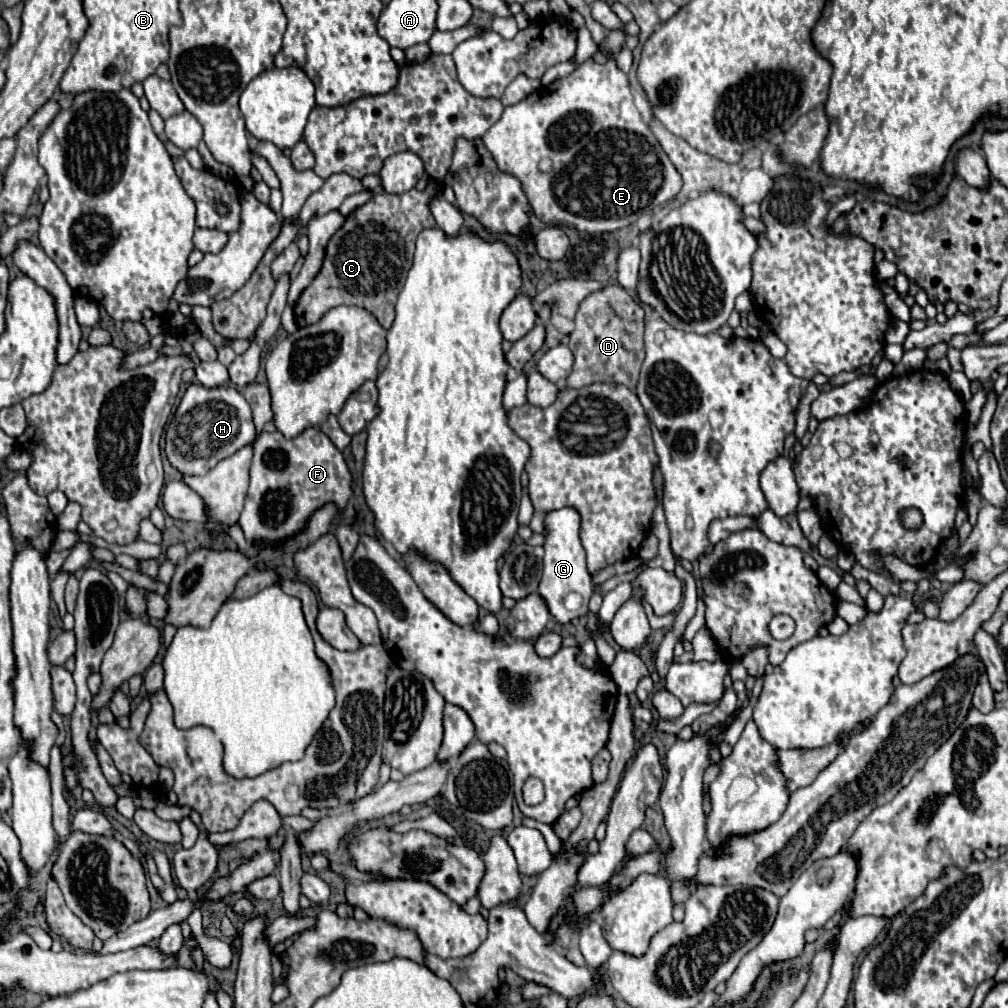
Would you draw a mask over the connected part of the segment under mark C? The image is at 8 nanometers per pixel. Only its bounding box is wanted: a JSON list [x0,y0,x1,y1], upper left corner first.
[293,178,443,328]

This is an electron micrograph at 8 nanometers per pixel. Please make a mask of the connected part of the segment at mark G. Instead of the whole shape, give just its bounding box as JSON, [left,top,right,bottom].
[539,508,593,624]

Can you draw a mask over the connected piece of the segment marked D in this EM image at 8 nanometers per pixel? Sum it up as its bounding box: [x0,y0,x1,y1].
[567,286,643,390]

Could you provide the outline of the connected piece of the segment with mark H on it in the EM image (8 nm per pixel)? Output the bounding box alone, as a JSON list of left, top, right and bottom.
[165,384,255,476]

